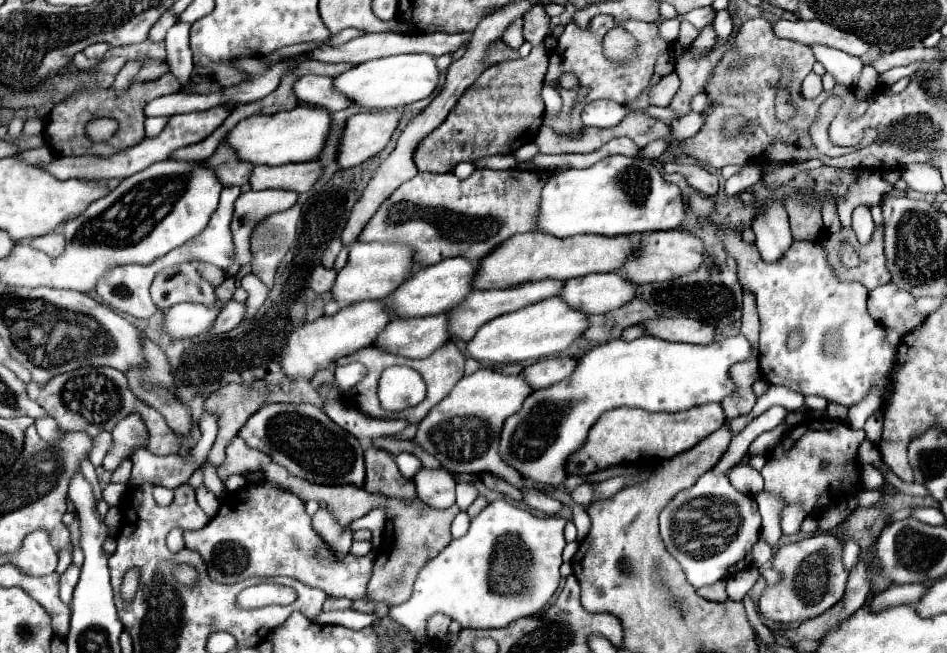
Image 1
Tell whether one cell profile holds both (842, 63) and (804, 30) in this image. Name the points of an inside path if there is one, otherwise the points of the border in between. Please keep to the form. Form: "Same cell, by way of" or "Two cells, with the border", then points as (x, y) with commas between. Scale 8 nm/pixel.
Two cells, with the border (810, 46), (813, 43), (823, 44), (824, 46), (834, 47), (839, 51), (844, 51), (849, 55), (854, 55), (855, 57), (860, 57), (863, 59)

